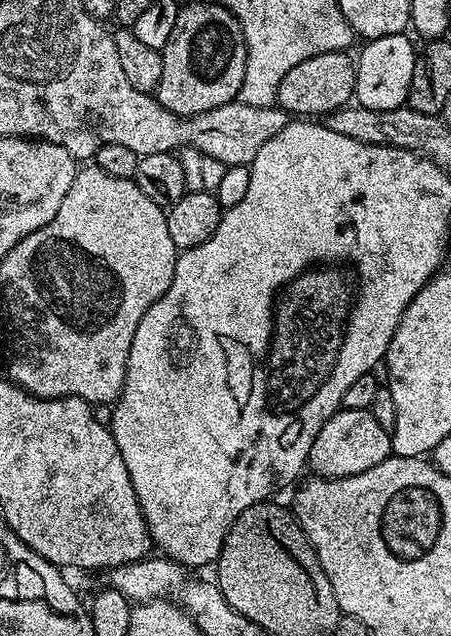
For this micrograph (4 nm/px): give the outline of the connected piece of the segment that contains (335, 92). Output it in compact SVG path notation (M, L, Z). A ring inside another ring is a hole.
M346 52L318 53L292 67L285 79L279 84L278 108L284 109L289 115L298 115L303 119L319 119L324 115L344 108L355 96L355 61L347 58Z

